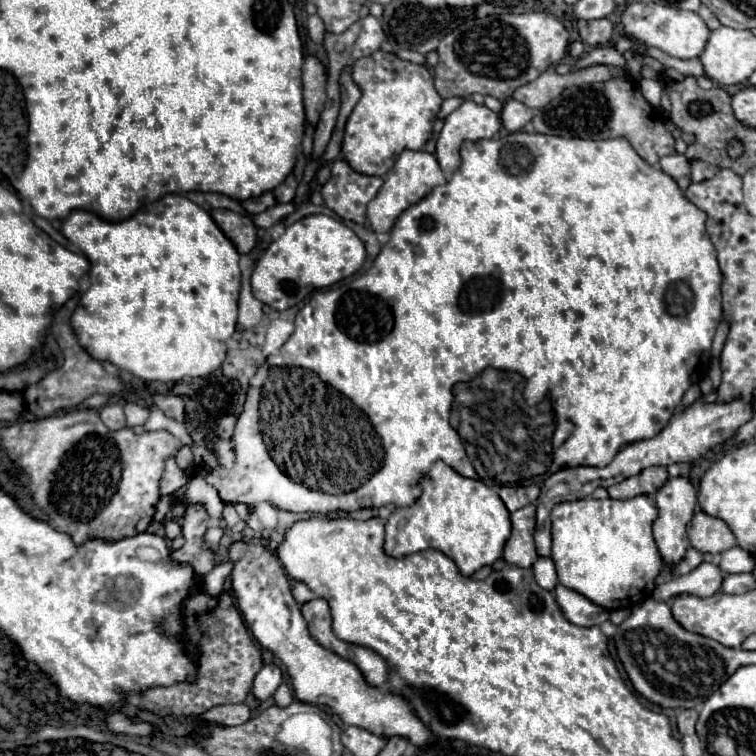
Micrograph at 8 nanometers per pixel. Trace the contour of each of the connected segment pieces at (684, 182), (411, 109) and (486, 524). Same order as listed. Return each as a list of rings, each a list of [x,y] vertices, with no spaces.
[[[673,154],[673,156],[665,156],[659,162],[661,170],[665,174],[669,174],[681,190],[687,190],[687,186],[691,184],[691,170],[689,170],[689,160],[683,154]]]
[[[377,50],[371,56],[365,56],[353,62],[351,76],[361,90],[361,98],[357,106],[353,108],[345,126],[345,138],[341,146],[343,160],[359,174],[385,176],[391,170],[391,166],[397,162],[403,150],[421,150],[425,146],[425,142],[431,138],[431,128],[443,100],[433,86],[433,76],[427,66],[399,60],[395,54],[389,54],[383,50]]]
[[[437,460],[423,482],[421,498],[409,508],[395,508],[385,524],[385,552],[403,558],[427,548],[441,550],[461,570],[471,576],[479,568],[493,564],[503,556],[503,546],[511,534],[509,510],[499,494],[481,480],[465,478]]]

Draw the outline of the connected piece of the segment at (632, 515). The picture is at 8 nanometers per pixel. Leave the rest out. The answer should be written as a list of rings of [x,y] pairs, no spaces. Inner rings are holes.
[[[651,496],[627,500],[583,498],[557,504],[551,512],[551,558],[557,566],[559,582],[607,610],[631,608],[647,600],[663,568],[651,532],[655,518],[657,506]]]

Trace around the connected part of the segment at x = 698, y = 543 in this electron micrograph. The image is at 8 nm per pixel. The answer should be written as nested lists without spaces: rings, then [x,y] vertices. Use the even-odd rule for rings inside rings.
[[[703,510],[693,514],[693,520],[687,526],[687,536],[691,546],[703,554],[721,554],[721,550],[729,550],[737,544],[729,526],[719,518],[705,514]]]

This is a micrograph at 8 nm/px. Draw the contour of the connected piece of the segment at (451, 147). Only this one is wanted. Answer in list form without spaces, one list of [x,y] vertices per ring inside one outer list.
[[[465,100],[457,110],[453,110],[443,124],[443,130],[437,138],[437,160],[441,170],[449,176],[459,164],[459,146],[465,140],[481,140],[497,136],[501,120],[487,106],[479,106],[473,100]]]

